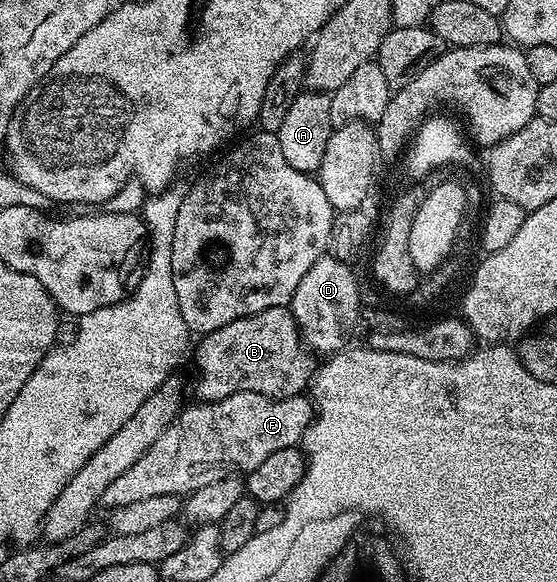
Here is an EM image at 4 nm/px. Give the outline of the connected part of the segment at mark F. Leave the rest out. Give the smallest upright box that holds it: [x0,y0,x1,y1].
[101,391,315,507]

